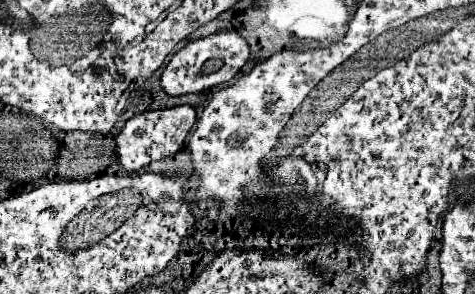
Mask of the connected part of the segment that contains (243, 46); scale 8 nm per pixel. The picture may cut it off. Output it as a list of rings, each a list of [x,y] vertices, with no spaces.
[[[219,32],[201,40],[193,40],[173,54],[161,74],[161,86],[169,96],[201,92],[229,82],[249,60],[249,44],[237,32]]]

